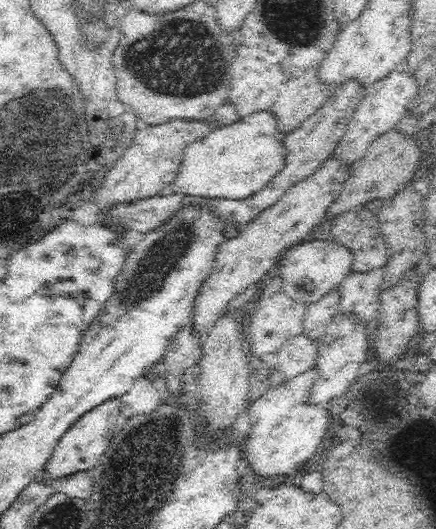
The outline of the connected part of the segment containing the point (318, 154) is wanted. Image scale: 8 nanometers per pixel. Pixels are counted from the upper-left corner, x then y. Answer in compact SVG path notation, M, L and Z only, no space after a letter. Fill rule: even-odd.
M348 77L340 85L337 85L333 94L326 100L323 106L316 110L314 114L310 114L298 127L288 131L283 136L284 143L288 149L285 168L268 184L264 189L258 191L253 196L243 200L231 200L228 198L204 199L200 197L198 200L206 200L216 205L221 215L226 220L235 221L237 225L243 227L250 219L254 219L263 209L274 205L280 201L281 197L290 189L291 185L302 181L332 153L343 138L347 131L348 124L358 107L358 103L362 101L365 94L365 84L360 82L358 77Z

